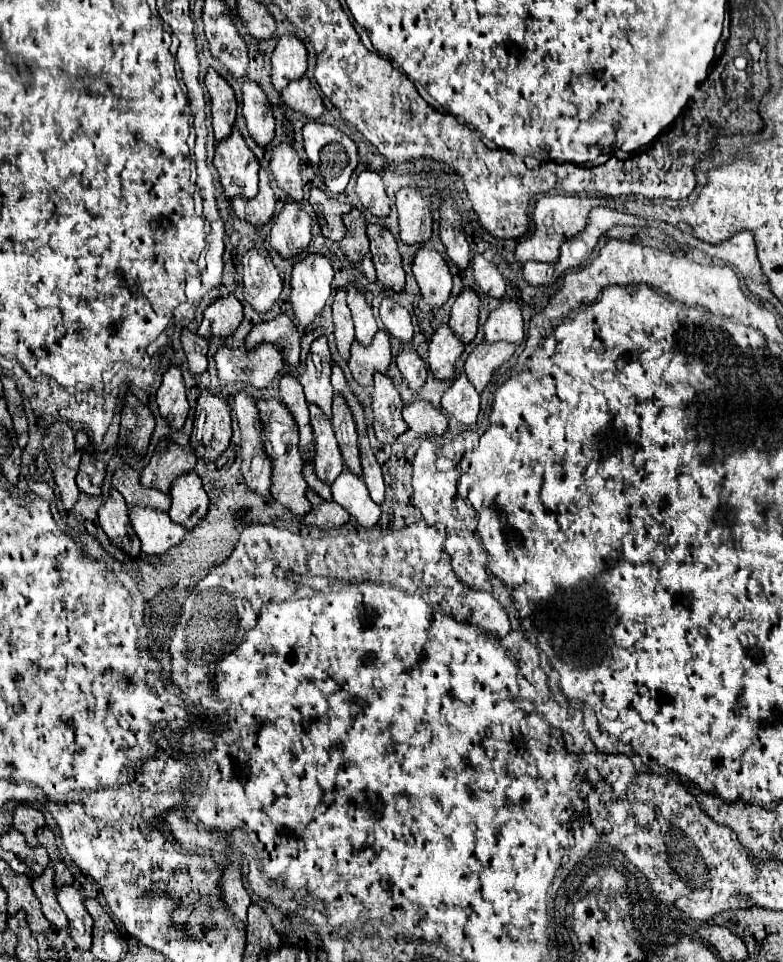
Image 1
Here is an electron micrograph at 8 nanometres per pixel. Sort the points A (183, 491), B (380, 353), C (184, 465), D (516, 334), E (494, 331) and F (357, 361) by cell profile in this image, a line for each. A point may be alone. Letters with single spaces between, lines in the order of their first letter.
A
B F
C
D E

